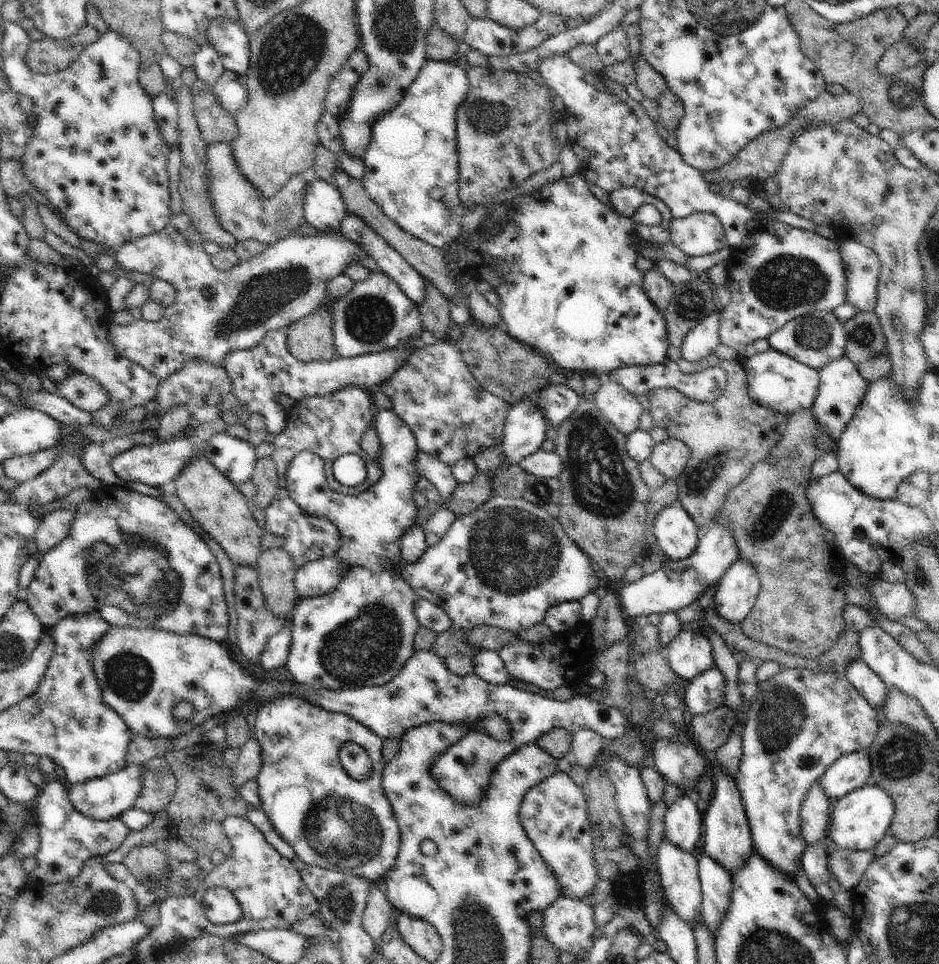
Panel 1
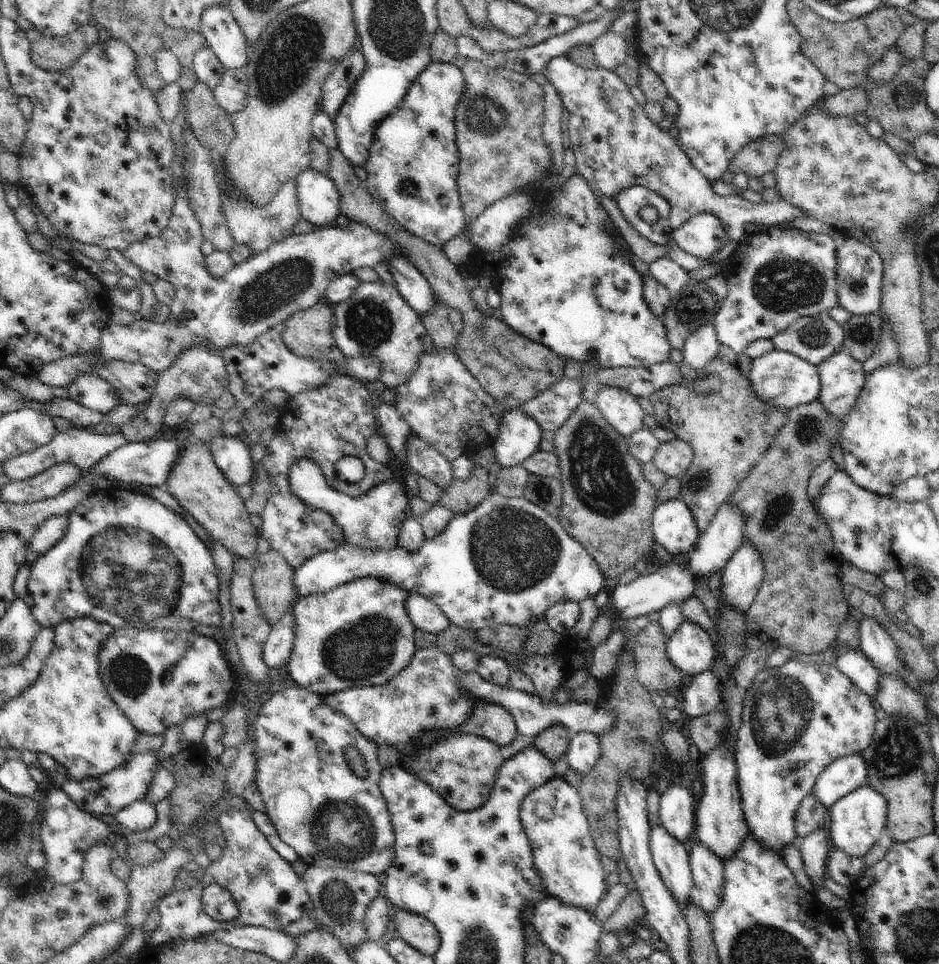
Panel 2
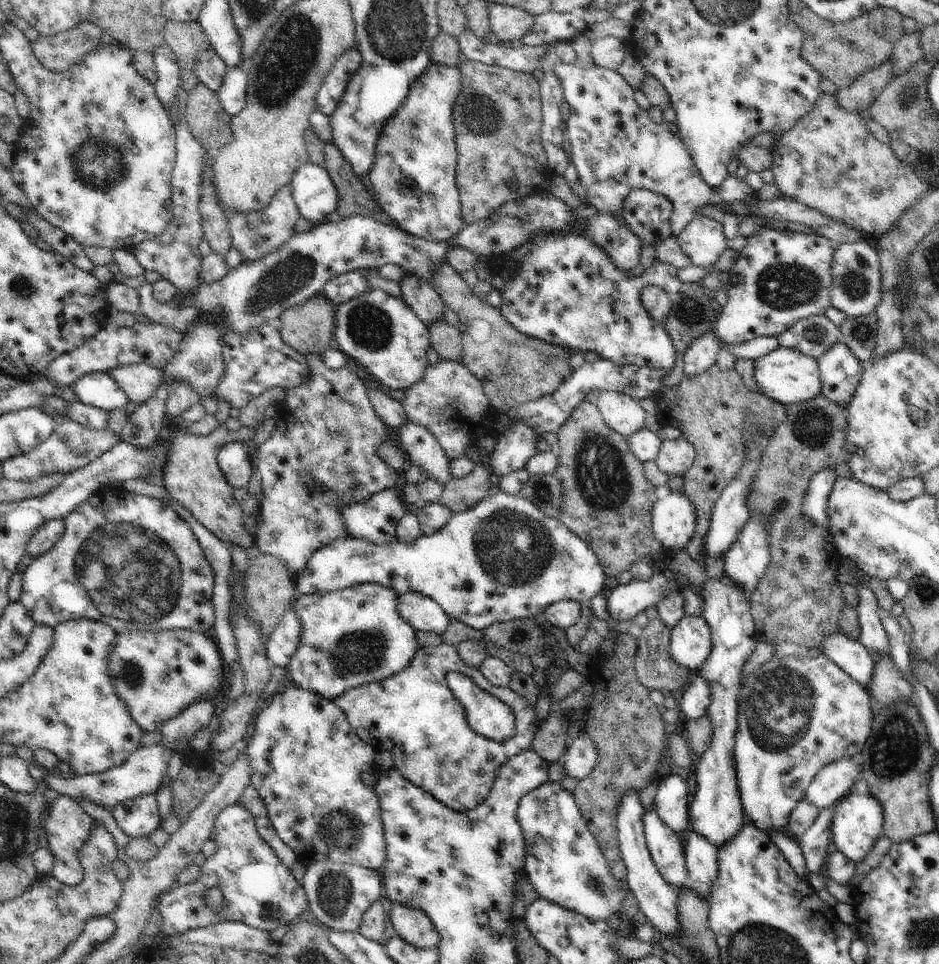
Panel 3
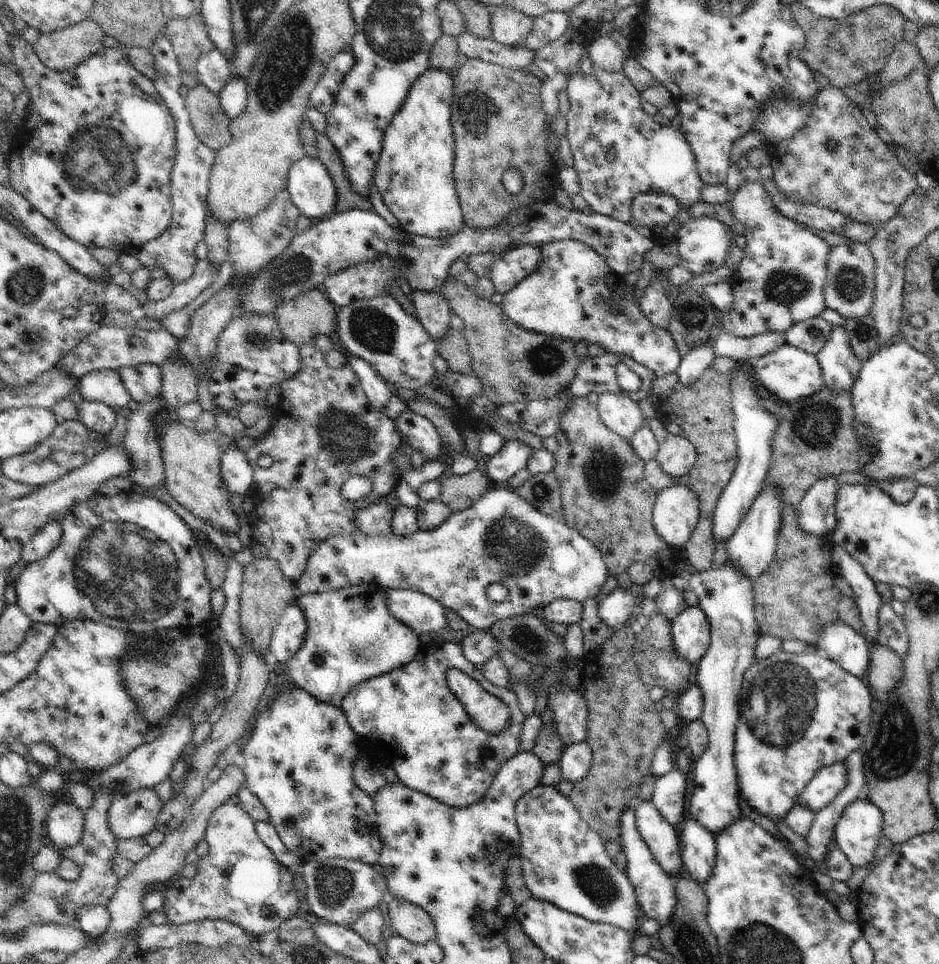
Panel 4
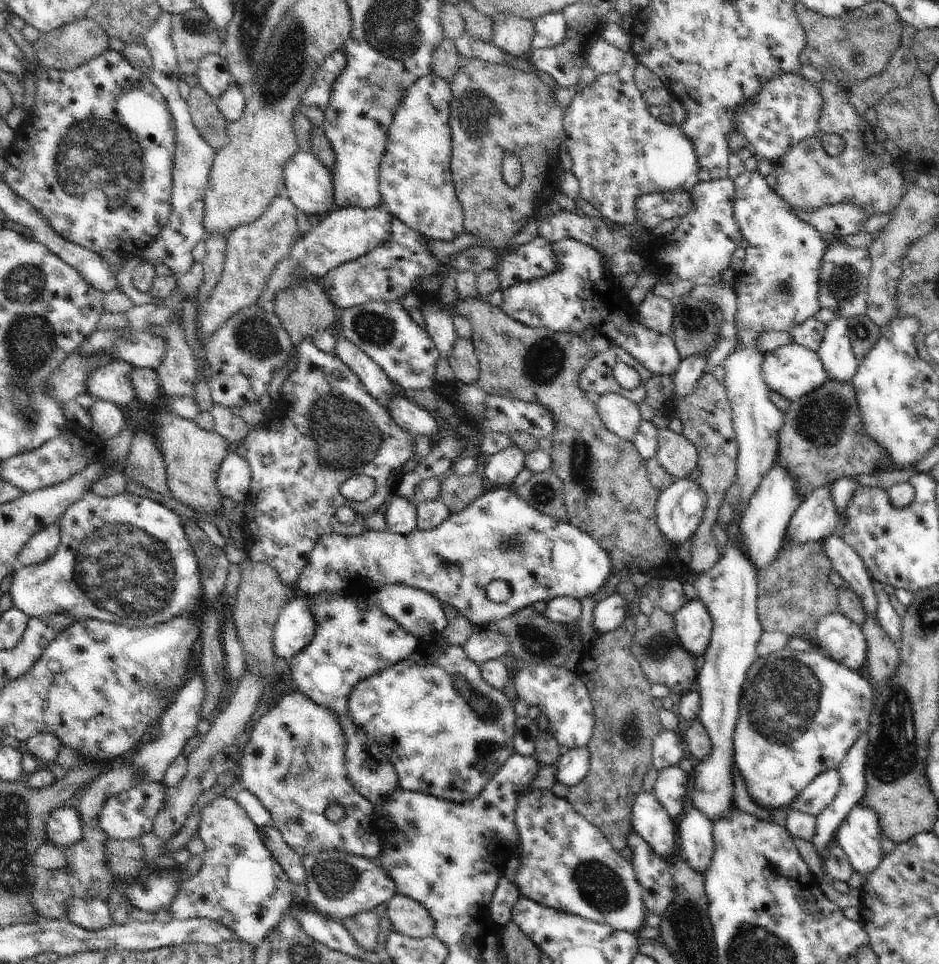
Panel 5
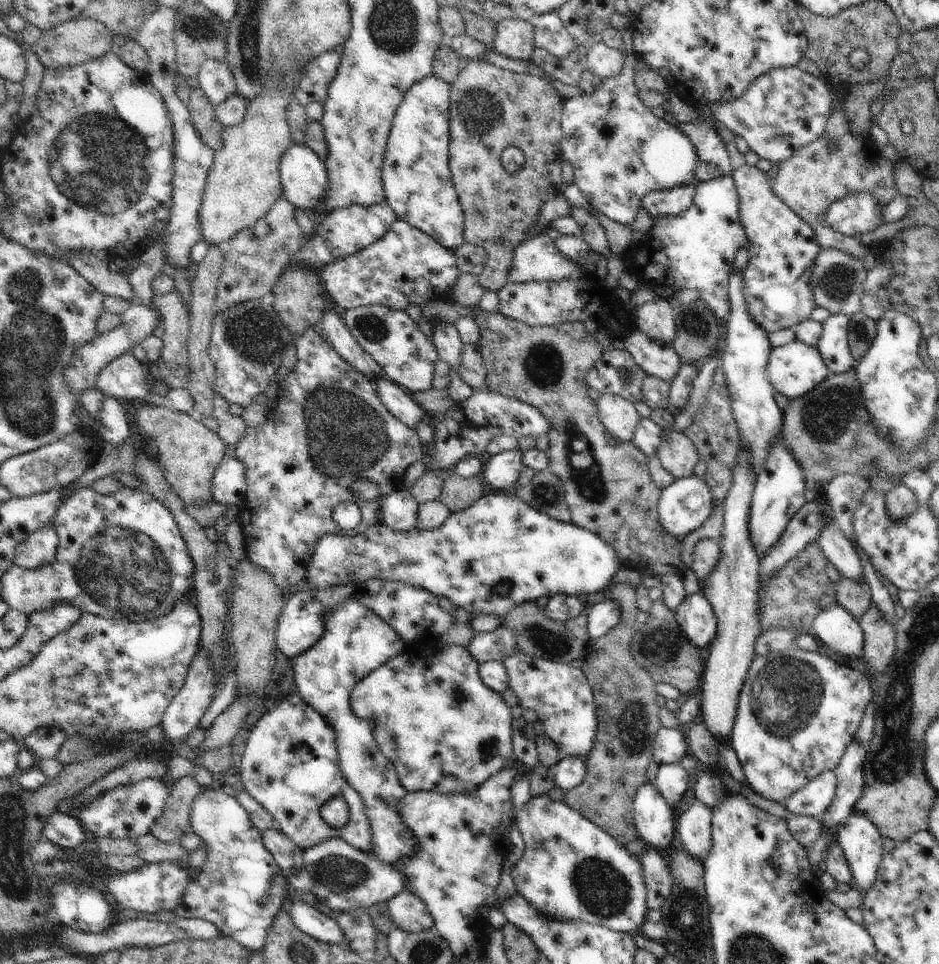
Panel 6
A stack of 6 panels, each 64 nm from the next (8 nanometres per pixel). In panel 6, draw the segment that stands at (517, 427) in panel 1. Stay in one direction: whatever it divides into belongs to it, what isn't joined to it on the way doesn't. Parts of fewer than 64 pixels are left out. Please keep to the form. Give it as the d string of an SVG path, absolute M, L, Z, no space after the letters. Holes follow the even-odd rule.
M518 449L491 456L482 474L487 493L513 492L516 489L516 481L525 467L522 455Z

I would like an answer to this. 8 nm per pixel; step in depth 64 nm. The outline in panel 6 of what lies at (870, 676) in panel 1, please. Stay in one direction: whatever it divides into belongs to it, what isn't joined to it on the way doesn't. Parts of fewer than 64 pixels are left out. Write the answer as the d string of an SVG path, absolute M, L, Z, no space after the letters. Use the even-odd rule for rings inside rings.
M837 602L818 614L812 624L812 634L828 650L838 654L844 663L853 658L863 658L864 636L860 625L852 614Z

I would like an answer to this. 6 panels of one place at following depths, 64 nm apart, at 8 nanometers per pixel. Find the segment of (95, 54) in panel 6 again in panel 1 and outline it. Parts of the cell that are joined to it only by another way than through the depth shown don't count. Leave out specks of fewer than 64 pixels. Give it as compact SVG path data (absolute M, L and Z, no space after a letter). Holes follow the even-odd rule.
M86 24L76 35L66 39L46 37L31 42L25 57L26 65L36 73L55 74L70 67L99 38L98 30Z

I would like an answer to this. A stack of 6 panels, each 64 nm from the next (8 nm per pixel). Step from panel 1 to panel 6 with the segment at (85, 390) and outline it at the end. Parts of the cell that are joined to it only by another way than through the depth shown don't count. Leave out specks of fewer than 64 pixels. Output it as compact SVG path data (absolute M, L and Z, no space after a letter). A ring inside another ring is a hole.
M121 354L107 364L96 378L94 384L105 397L123 398L124 400L144 400L150 394L167 396L170 386L158 378L154 369L140 364L132 354Z

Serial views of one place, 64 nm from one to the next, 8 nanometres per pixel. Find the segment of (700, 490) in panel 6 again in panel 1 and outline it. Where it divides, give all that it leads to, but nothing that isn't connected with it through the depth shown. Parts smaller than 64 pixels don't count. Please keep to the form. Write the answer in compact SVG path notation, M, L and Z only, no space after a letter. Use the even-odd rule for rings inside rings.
M679 502L661 510L654 520L654 536L668 560L689 558L698 547L701 532Z

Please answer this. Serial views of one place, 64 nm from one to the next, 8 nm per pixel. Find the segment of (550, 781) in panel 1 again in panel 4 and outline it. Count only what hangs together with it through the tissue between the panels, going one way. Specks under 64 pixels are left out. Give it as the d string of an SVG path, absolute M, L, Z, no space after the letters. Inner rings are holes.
M539 785L518 800L515 816L521 837L522 878L535 900L570 910L590 921L638 931L641 907L627 870L616 866L601 837L582 820L566 796L554 786Z

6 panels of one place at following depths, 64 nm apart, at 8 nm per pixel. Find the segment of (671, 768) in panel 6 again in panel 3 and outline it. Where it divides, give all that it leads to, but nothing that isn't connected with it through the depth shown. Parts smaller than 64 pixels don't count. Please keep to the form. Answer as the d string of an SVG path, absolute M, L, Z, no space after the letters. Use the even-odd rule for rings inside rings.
M678 774L666 775L657 783L653 808L658 817L671 830L684 836L690 828L688 786L685 777Z

